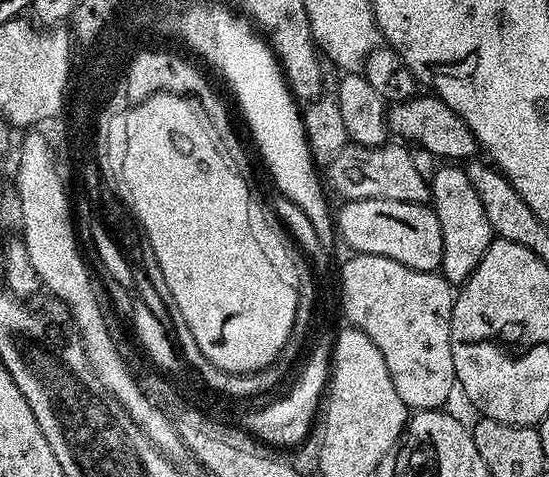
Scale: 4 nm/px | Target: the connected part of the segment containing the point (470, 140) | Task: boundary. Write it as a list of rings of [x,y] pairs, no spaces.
[[[433,93],[422,94],[412,99],[405,99],[403,103],[389,104],[386,112],[387,128],[393,134],[395,131],[399,135],[395,135],[399,140],[428,149],[428,153],[443,160],[465,161],[475,158],[480,148],[472,129],[468,129],[466,122],[443,99]]]

